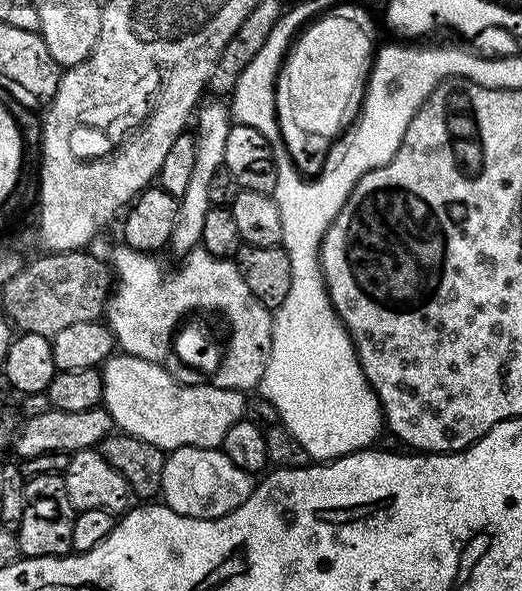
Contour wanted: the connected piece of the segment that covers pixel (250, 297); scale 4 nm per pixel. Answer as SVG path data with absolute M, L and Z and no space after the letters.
M118 244L113 250L111 270L115 275L115 289L110 293L107 303L108 313L129 314L125 318L125 338L133 346L166 346L172 347L174 335L177 333L184 314L192 310L214 310L225 317L229 325L229 343L224 344L221 362L215 373L216 385L228 390L253 392L263 380L263 372L267 372L267 360L271 356L271 340L273 339L273 314L270 307L265 306L247 288L247 280L237 270L236 261L227 258L216 258L205 250L194 248L187 254L181 267L174 274L165 274L161 267L160 257L145 254L141 250L133 250L130 246Z

